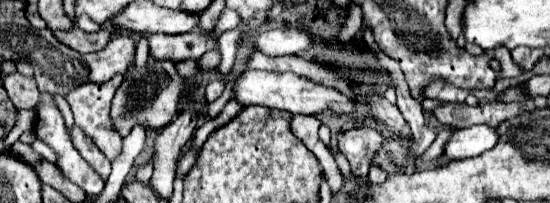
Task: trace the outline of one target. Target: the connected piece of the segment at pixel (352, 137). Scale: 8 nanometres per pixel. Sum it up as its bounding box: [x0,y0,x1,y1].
[338,132,382,176]

